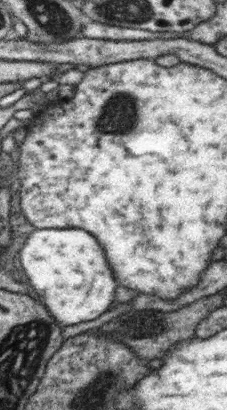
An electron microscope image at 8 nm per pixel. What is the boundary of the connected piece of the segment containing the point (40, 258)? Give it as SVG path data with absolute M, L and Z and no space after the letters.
M36 229L18 252L33 296L43 299L58 325L72 326L99 317L113 303L115 279L99 247L99 241L83 229Z

